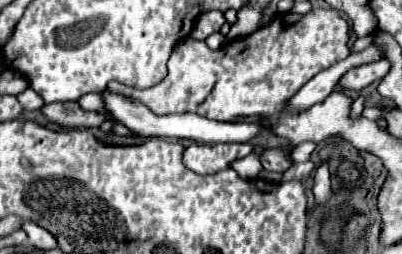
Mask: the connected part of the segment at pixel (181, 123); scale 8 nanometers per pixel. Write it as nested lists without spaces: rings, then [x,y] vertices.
[[[111,90],[101,92],[103,106],[109,110],[121,124],[125,124],[129,130],[133,130],[139,136],[145,138],[173,138],[173,140],[193,140],[193,142],[249,142],[255,138],[255,134],[261,130],[259,124],[247,124],[247,122],[211,122],[199,114],[173,114],[173,116],[155,116],[147,106],[127,98],[113,94]]]

